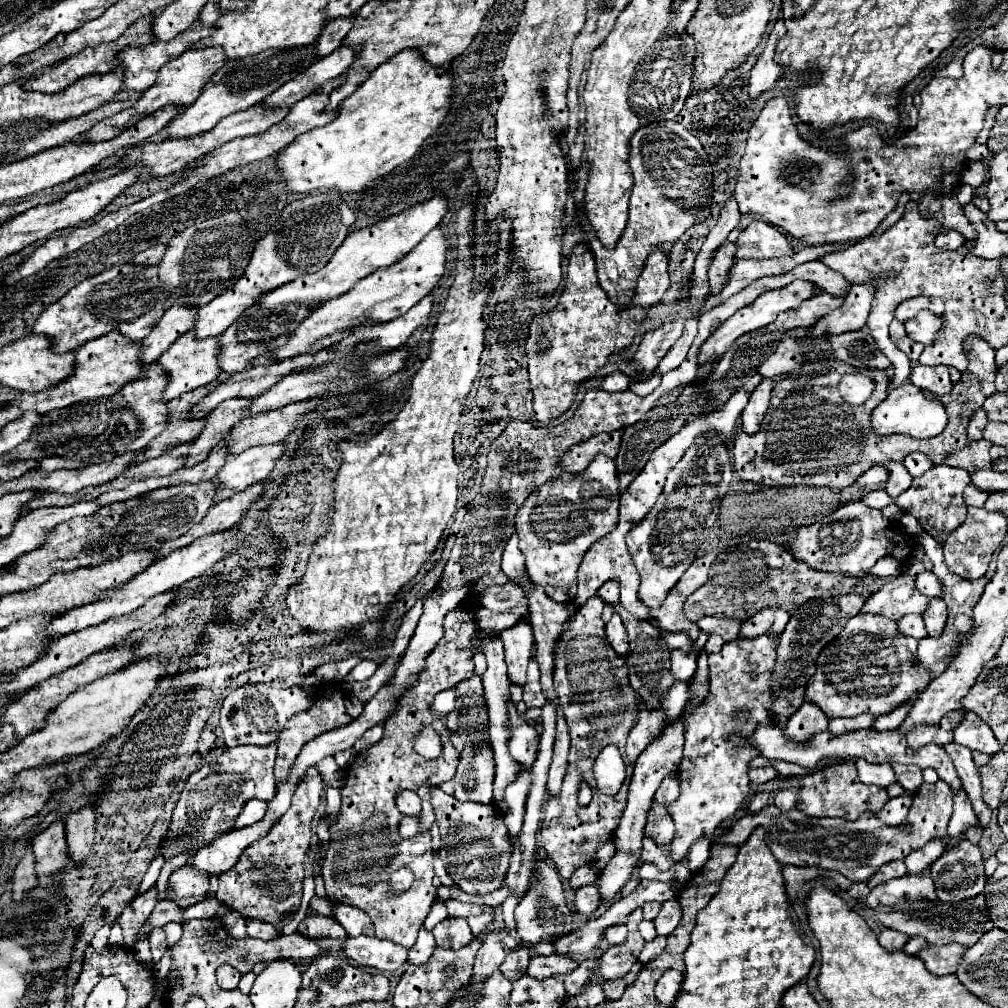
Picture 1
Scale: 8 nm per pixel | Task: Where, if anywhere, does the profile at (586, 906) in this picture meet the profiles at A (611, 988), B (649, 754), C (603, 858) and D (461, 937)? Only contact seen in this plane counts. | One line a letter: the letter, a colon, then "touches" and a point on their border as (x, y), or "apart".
A: apart
B: touches (598, 894)
C: apart
D: apart

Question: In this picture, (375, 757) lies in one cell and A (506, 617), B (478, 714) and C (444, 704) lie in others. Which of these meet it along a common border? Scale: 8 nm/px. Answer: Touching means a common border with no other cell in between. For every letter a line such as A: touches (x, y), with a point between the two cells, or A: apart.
A: touches (474, 623)
B: touches (449, 735)
C: touches (432, 701)

